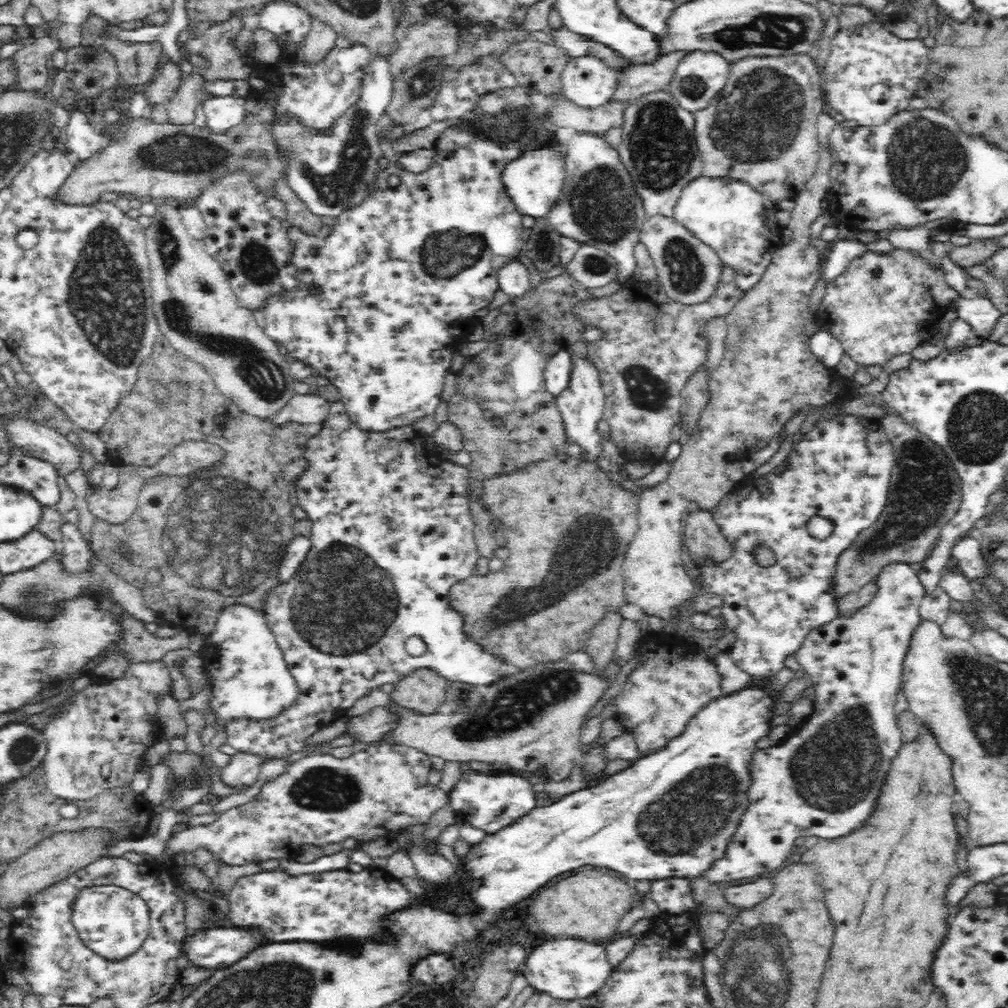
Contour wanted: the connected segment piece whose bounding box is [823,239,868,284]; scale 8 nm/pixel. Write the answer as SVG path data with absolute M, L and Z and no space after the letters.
M840 239L833 246L833 250L827 256L827 261L823 267L823 280L825 283L830 284L850 264L852 258L856 258L859 254L864 254L867 250L867 244L862 240Z

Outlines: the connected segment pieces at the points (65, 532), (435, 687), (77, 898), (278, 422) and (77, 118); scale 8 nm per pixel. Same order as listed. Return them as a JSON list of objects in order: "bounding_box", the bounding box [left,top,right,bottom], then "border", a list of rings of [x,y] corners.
[{"bounding_box":[60,518,90,571],"border":[[[64,518],[63,522],[60,522],[60,536],[60,550],[63,551],[63,561],[67,566],[74,571],[89,568],[86,562],[90,558],[90,551],[78,527]]]},{"bounding_box":[391,669,449,714],"border":[[[420,669],[398,682],[391,696],[404,708],[418,714],[436,714],[438,708],[446,702],[446,687],[449,684],[438,673],[430,669]]]},{"bounding_box":[68,882,150,958],"border":[[[114,882],[80,886],[69,900],[68,918],[80,940],[106,958],[120,958],[138,950],[150,932],[150,908],[142,895]]]},{"bounding_box":[268,395,330,428],"border":[[[295,395],[274,417],[268,419],[273,428],[282,428],[284,424],[322,424],[329,415],[330,402],[320,395]]]},{"bounding_box":[64,109,107,162],"border":[[[79,109],[71,111],[64,131],[64,146],[82,162],[99,153],[107,141],[96,133],[96,129],[89,123],[89,118]]]}]

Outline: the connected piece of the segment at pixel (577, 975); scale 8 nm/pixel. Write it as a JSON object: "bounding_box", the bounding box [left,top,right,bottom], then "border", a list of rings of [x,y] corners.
{"bounding_box":[520,938,613,1000],"border":[[[576,938],[545,942],[528,953],[520,970],[534,989],[547,992],[554,998],[572,1000],[592,996],[604,986],[613,965],[608,960],[602,942]]]}

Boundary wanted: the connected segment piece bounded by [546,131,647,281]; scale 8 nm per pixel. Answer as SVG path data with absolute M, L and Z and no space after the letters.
M577 131L566 146L564 160L565 180L559 198L546 217L548 222L552 223L563 237L573 238L608 252L620 268L618 279L626 281L635 271L634 246L641 242L641 226L647 218L640 196L626 168L622 166L618 152L609 148L602 137Z

